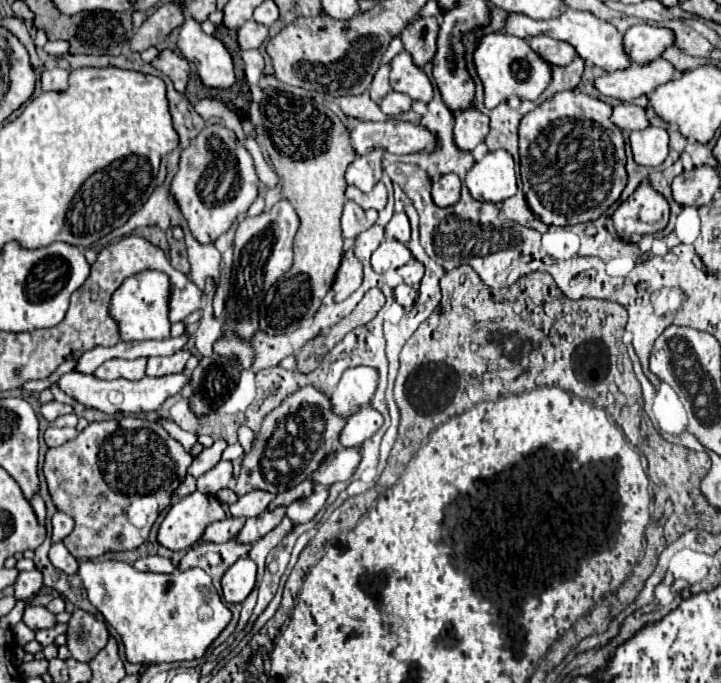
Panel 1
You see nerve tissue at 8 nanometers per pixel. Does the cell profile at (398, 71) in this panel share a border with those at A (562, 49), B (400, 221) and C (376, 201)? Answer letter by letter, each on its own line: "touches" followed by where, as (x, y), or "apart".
A: apart
B: apart
C: apart

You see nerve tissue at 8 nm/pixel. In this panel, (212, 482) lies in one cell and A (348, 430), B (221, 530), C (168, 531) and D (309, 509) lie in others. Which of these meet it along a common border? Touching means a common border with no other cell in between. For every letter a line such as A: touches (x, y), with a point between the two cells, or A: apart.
A: apart
B: apart
C: touches (204, 493)
D: apart

